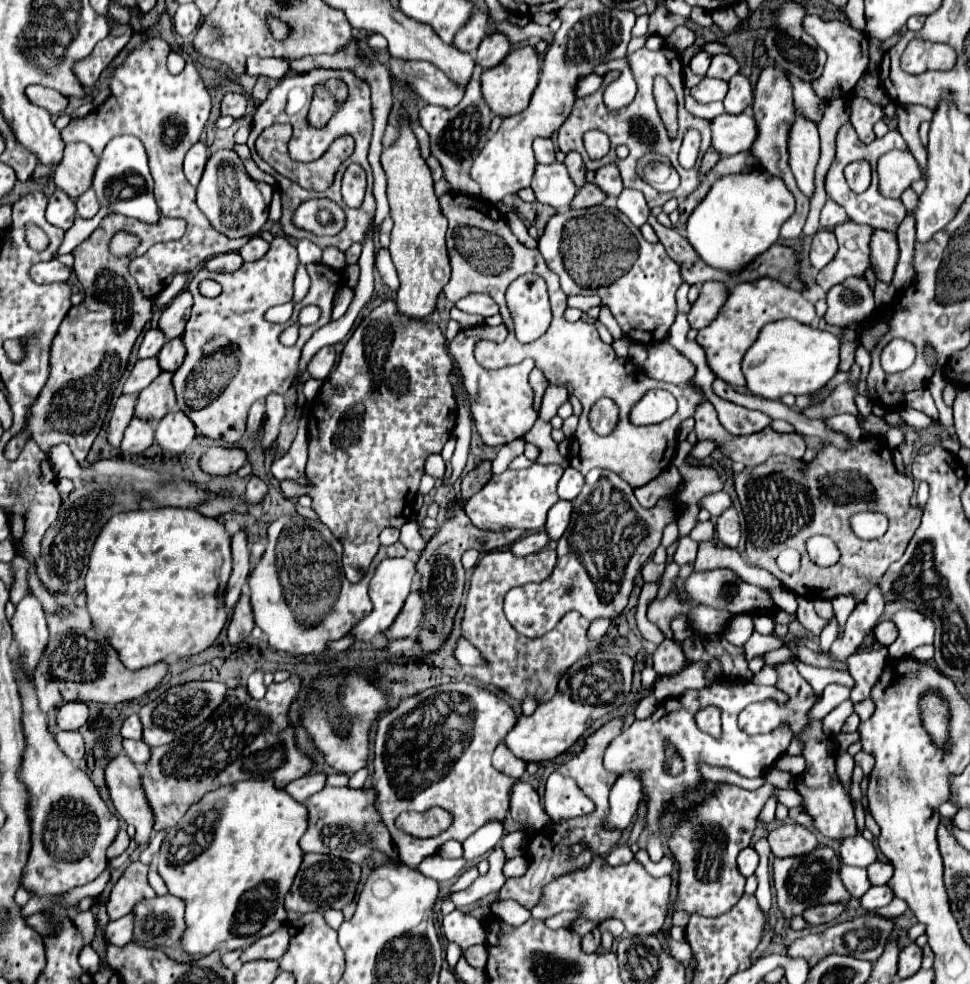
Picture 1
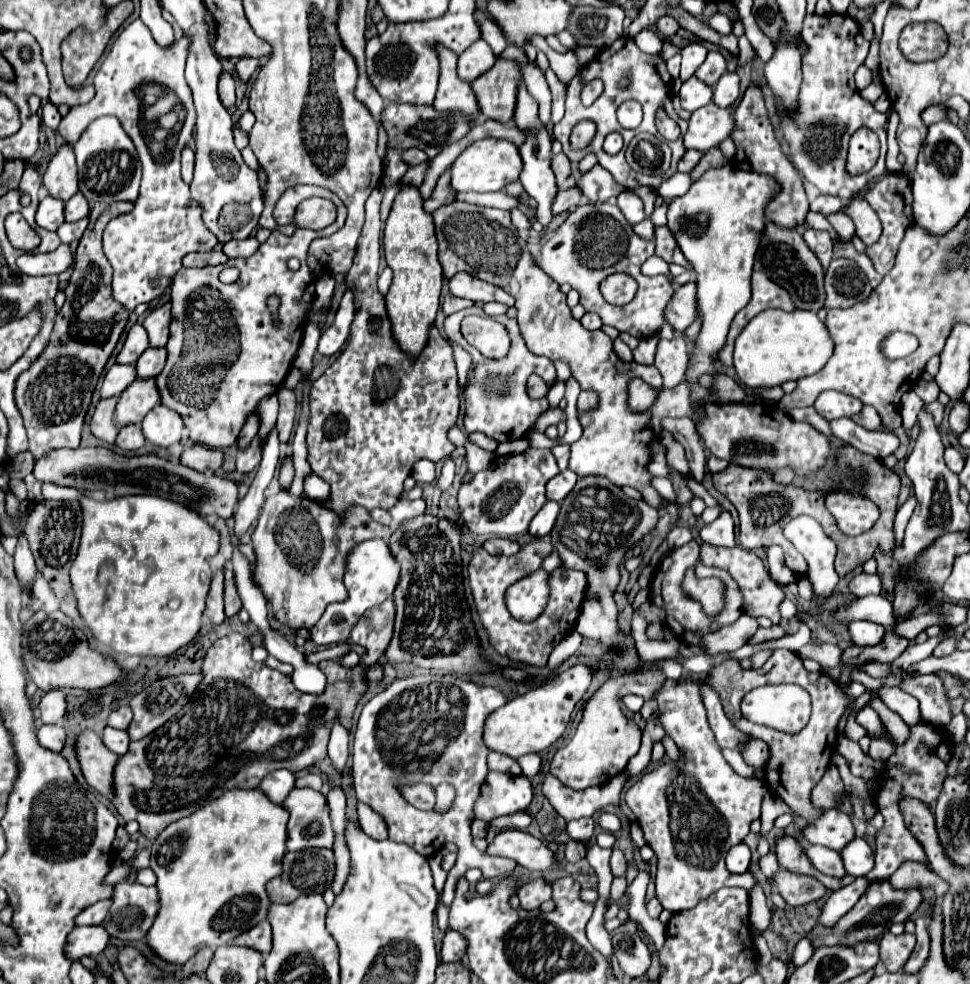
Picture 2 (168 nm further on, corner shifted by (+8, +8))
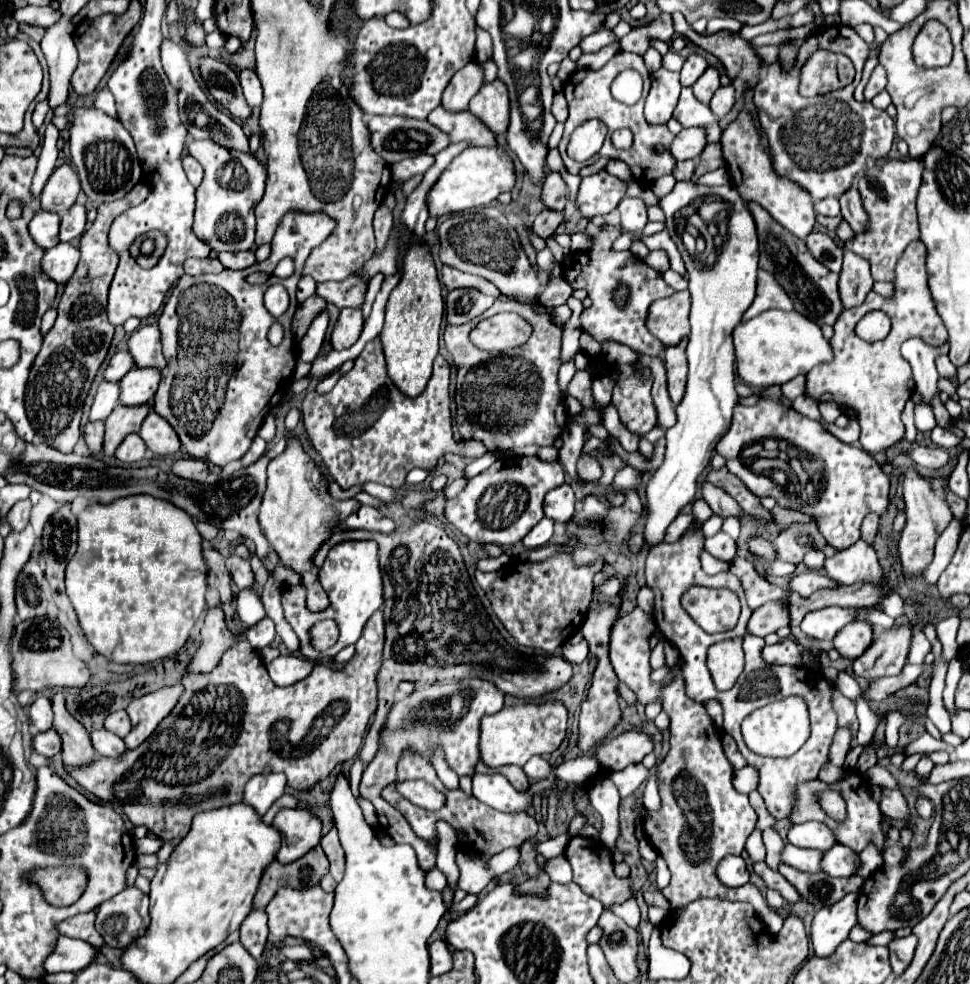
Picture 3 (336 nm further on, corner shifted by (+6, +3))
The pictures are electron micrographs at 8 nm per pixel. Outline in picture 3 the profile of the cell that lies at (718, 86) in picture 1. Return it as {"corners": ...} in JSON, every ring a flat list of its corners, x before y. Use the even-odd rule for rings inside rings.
{"corners":[[683,88,681,90,681,98,675,106,675,112,673,112,673,118,679,120,679,124,683,128,691,128,691,126,697,126,697,128,705,128,705,134,707,134,707,142,719,142,721,138,721,130,719,130,719,124,717,124,717,118,713,116,711,108,697,102,691,88]]}

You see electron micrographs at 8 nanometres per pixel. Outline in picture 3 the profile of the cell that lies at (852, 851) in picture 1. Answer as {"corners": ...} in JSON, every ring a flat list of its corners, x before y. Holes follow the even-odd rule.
{"corners":[[805,822,805,824,795,824,787,832,787,840,793,846,801,848,815,848,815,850,829,850,835,844,833,832,821,824,821,822]]}

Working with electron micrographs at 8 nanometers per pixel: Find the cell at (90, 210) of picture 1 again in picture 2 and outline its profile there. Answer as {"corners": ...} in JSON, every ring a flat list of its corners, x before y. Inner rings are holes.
{"corners":[[75,193,67,203,65,203,65,221,79,221,89,215,89,205,87,199,83,199,83,193]]}

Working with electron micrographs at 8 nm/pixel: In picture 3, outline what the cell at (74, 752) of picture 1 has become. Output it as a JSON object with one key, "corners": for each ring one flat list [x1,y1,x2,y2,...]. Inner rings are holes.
{"corners":[[55,730,41,732,33,738,33,748,35,748,35,752,43,754,45,758,53,758,55,754,61,752,61,738]]}

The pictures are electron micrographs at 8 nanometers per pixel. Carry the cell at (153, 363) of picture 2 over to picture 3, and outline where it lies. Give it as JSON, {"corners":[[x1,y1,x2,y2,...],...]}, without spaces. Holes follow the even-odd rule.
{"corners":[[133,368,119,382,119,404,121,406,141,406,147,404,157,392,161,372,155,368]]}

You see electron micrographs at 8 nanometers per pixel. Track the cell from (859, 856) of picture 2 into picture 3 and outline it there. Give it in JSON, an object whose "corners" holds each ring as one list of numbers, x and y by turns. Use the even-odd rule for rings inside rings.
{"corners":[[835,844,829,848,829,852,823,852,821,858,821,870,829,876,851,876,857,870,857,854,849,848,843,848,841,844]]}

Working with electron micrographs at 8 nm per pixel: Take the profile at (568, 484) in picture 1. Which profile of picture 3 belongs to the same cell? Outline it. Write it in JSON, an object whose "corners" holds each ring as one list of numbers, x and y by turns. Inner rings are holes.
{"corners":[[569,484,553,488,545,496,545,516,553,522,567,524,575,512,575,496]]}

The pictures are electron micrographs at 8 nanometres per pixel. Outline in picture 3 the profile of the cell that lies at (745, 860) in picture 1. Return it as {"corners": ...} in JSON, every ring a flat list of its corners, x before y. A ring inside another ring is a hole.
{"corners":[[725,856,717,864,717,878,727,888,737,888,749,882,749,872,741,856]]}

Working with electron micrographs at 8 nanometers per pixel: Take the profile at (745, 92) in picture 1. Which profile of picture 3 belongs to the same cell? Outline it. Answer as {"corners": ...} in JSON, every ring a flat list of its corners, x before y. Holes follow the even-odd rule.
{"corners":[[729,84,729,86,721,86,713,98,711,98,711,110,717,118,723,118,735,104,735,88]]}

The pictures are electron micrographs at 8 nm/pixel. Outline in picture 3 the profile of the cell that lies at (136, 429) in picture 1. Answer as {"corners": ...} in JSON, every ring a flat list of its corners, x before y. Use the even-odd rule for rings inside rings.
{"corners":[[129,434,129,436,121,442,121,446,117,448,115,458,121,460,121,462,131,464,131,462,143,460,143,458,145,458,145,452,147,452,147,446,143,444,141,436,139,436,139,434]]}

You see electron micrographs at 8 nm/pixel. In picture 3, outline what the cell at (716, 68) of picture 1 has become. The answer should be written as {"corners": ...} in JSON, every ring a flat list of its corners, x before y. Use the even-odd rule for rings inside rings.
{"corners":[[707,68,707,72,693,84,693,94,699,102,709,104,711,96,715,94,715,90,719,88,719,72,715,68]]}

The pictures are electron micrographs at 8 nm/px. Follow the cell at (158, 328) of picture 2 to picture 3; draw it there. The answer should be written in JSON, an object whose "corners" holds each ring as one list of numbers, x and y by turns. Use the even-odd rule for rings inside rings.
{"corners":[[157,324,139,326,127,340,127,350,133,356,137,368,165,368,165,358,161,352,161,334]]}

